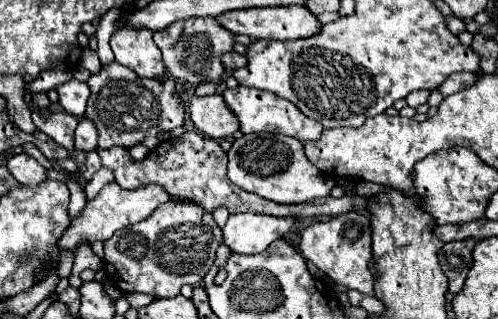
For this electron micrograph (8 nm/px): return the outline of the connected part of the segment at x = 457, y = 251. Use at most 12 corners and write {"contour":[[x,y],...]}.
{"contour":[[475,239],[445,243],[439,263],[449,291],[461,291]]}

